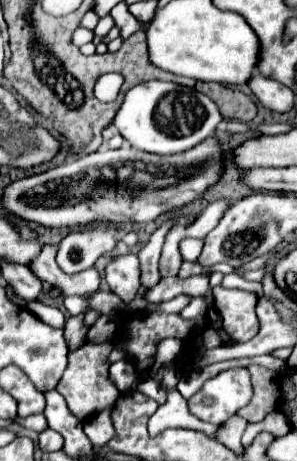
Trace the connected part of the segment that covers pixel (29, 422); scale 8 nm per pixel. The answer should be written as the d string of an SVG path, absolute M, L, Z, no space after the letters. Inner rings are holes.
M34 413L34 415L30 415L30 417L16 417L16 419L12 419L16 425L20 425L20 427L24 427L24 429L32 429L32 431L44 431L46 427L48 427L48 423L46 417L42 415L42 413Z

